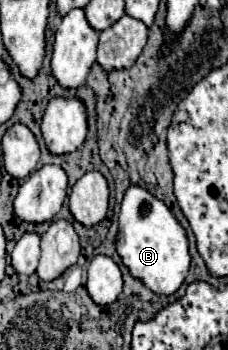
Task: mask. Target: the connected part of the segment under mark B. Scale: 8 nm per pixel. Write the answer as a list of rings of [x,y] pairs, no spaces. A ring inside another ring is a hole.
[[[130,186],[124,194],[116,252],[120,254],[122,264],[128,268],[132,278],[140,280],[158,296],[170,296],[178,292],[190,268],[188,238],[184,228],[178,224],[164,202],[158,202],[158,198],[154,198],[148,190],[142,190],[140,186]]]

